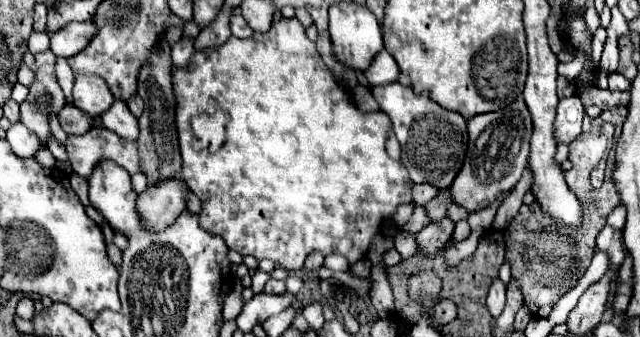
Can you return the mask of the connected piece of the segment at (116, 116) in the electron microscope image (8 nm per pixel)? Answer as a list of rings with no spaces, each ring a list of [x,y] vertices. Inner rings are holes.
[[[115,99],[113,105],[101,115],[103,127],[111,129],[113,133],[119,133],[123,139],[137,139],[139,137],[139,125],[133,113],[127,109],[127,103],[121,99]]]

